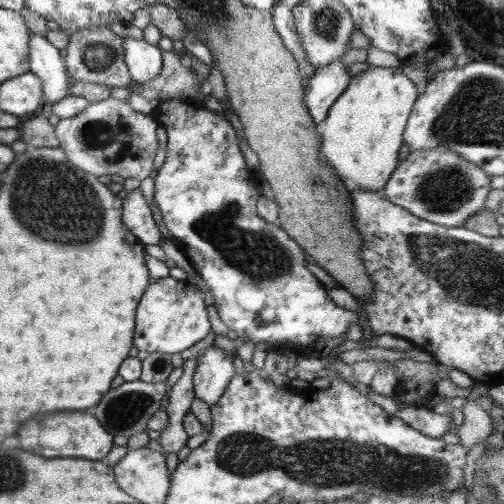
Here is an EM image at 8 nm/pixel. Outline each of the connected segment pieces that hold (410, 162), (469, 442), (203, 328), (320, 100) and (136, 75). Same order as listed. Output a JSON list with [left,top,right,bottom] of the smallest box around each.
[[382,147,492,228],[456,401,494,451],[132,276,213,355],[304,61,352,128],[124,38,163,83]]

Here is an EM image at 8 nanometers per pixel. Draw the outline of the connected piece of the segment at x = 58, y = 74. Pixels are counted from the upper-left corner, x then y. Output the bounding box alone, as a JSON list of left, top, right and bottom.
[30,32,72,112]

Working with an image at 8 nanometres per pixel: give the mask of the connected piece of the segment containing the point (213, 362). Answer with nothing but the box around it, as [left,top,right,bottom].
[193,346,236,407]

